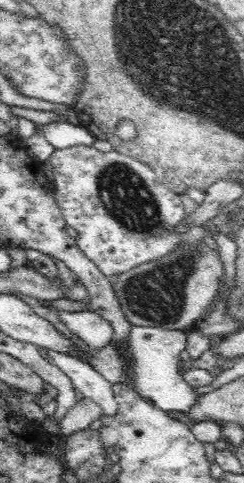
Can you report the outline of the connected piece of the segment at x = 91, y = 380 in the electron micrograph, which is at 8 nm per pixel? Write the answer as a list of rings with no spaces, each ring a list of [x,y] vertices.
[[[47,350],[46,354],[66,376],[74,383],[75,388],[82,392],[87,399],[100,404],[106,414],[114,416],[118,403],[114,394],[113,383],[102,376],[91,364],[86,364],[78,357],[66,353]]]

